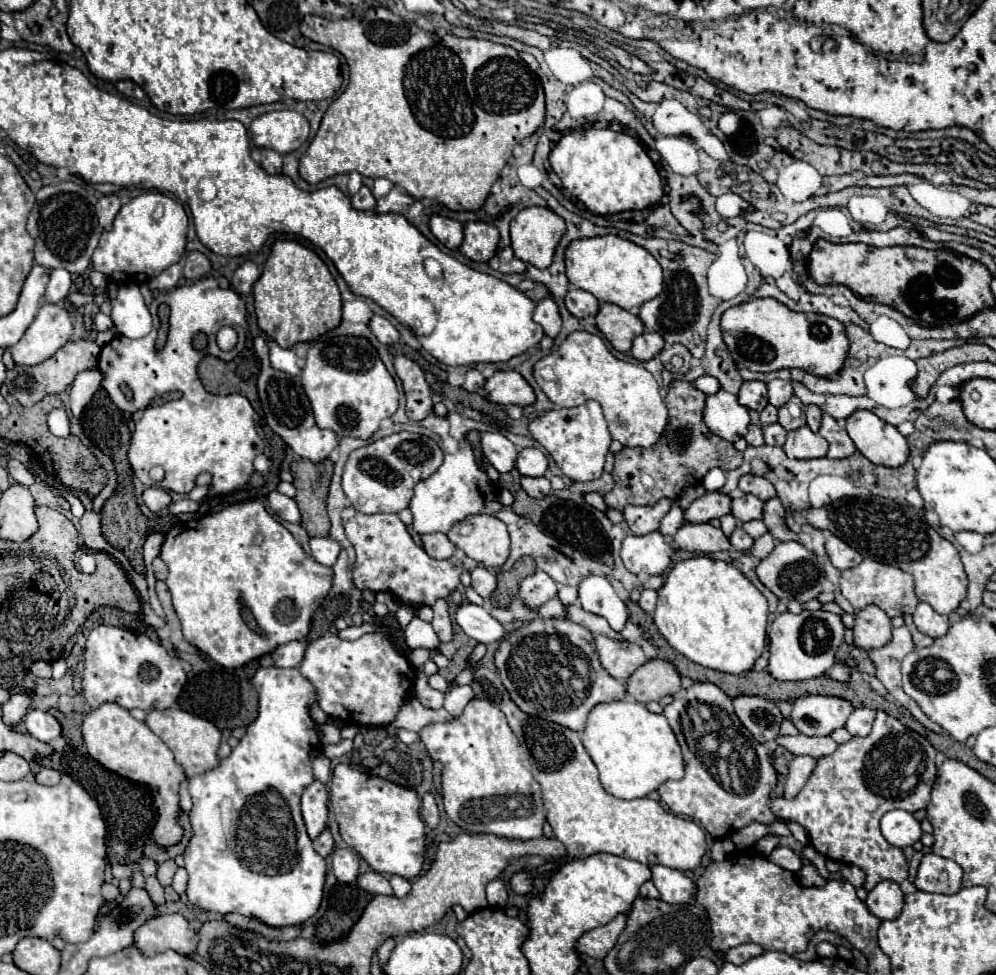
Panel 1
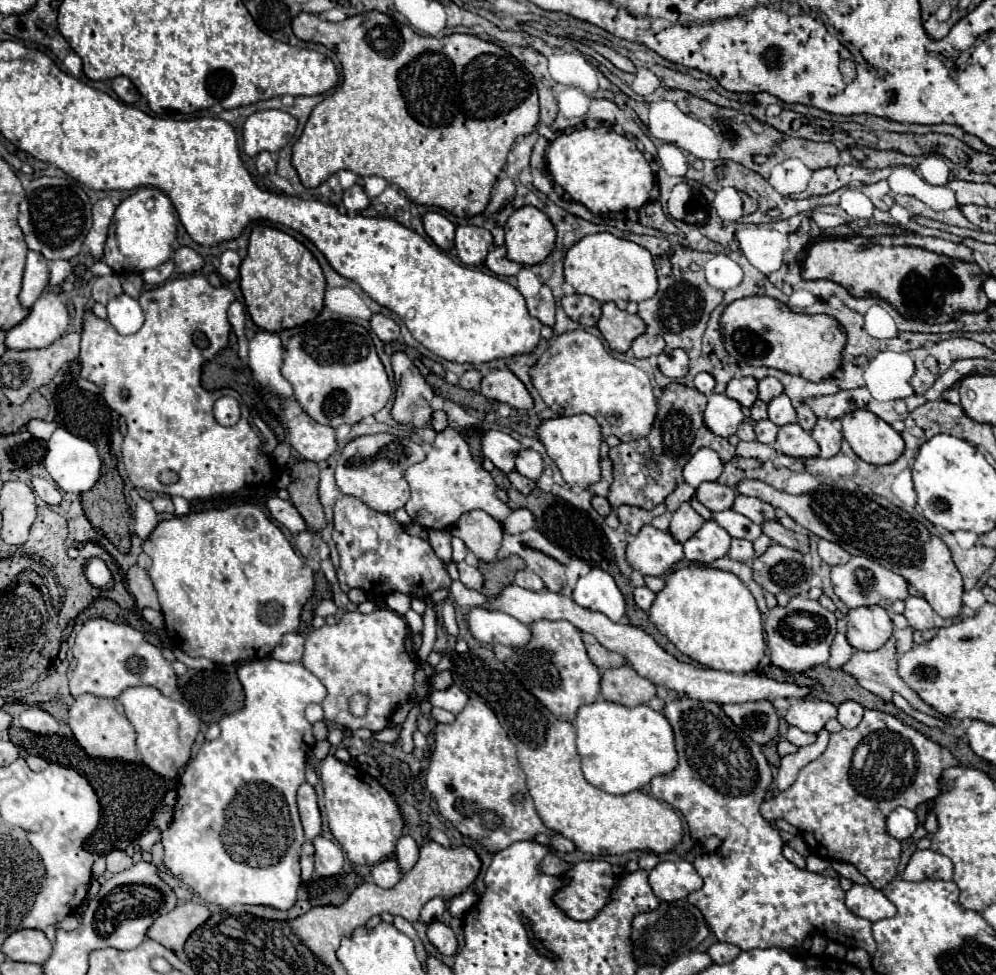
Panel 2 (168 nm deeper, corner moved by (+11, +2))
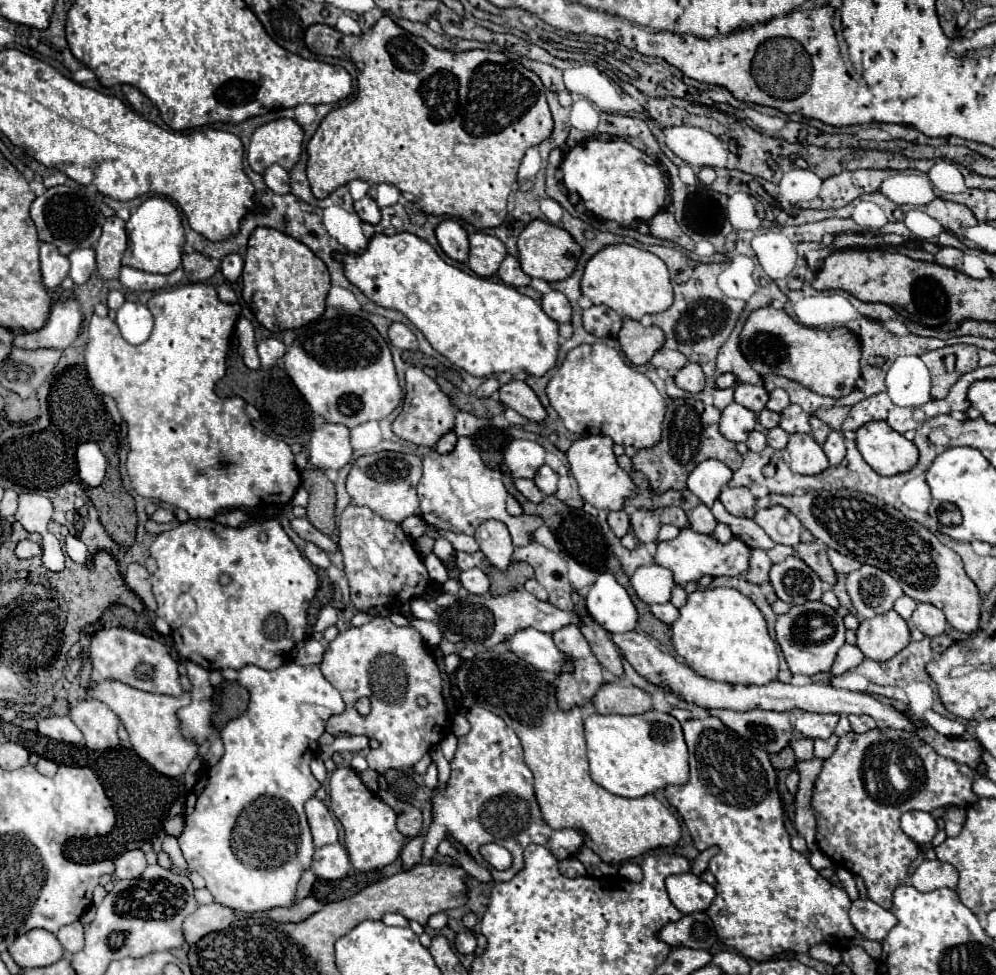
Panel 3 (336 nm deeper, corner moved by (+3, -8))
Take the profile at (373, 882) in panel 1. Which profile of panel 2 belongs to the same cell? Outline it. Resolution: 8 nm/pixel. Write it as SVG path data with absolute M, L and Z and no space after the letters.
M389 858L389 860L379 862L379 864L373 868L371 880L373 880L375 884L379 884L381 888L393 888L393 886L401 880L401 868L399 868L399 864L397 864L397 858Z

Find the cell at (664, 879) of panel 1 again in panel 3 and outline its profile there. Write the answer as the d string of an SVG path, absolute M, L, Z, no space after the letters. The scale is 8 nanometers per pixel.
M693 872L673 874L667 878L667 894L675 908L683 914L705 912L715 898L715 890L711 884L703 882Z

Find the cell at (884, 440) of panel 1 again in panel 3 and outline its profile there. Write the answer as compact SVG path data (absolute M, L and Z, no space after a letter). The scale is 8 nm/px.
M867 422L855 434L863 460L881 476L909 472L919 460L917 446L887 422Z

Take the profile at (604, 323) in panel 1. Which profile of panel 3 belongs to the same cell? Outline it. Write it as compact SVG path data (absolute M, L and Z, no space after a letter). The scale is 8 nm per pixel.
M623 318L623 326L617 334L617 340L627 360L639 366L639 364L647 364L649 358L663 346L663 330L657 326L645 328L637 320Z

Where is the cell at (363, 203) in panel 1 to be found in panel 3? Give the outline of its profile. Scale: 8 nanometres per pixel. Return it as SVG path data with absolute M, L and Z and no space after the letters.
M365 196L361 200L355 202L355 212L357 216L367 222L367 224L377 224L381 220L381 212L379 212L379 206L377 202L373 202L371 196Z

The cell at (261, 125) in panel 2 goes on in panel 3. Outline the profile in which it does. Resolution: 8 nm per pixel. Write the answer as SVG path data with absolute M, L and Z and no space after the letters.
M281 118L281 120L267 122L253 132L251 144L247 150L247 162L253 170L259 170L259 174L263 174L261 170L267 170L273 164L279 164L285 170L291 170L293 164L299 160L301 150L303 150L303 128L291 118Z

